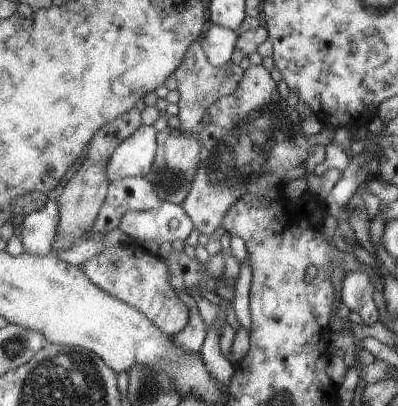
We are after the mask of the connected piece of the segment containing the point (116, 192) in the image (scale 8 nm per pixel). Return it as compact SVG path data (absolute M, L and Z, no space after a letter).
M120 177L109 183L109 196L101 208L89 236L93 232L109 232L118 228L121 216L127 210L157 209L162 204L150 181L144 177Z

